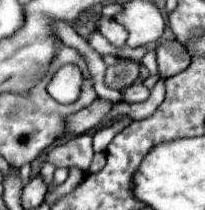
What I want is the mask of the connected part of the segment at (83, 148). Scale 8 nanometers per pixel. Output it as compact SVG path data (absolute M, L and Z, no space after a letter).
M83 133L79 137L69 139L63 145L57 145L49 151L47 161L53 165L65 165L65 167L79 167L83 171L89 171L93 159L93 147L91 147L91 133Z

